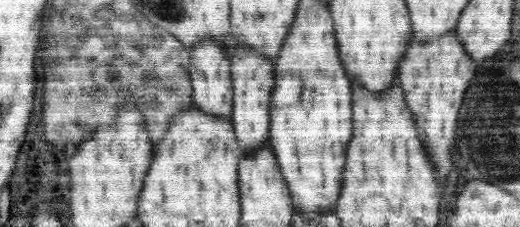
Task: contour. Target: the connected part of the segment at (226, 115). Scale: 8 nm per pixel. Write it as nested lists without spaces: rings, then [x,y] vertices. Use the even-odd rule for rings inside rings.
[[[205,43],[193,47],[190,51],[190,79],[192,82],[192,98],[199,110],[215,118],[227,119],[231,122],[234,105],[230,58],[220,44]]]

